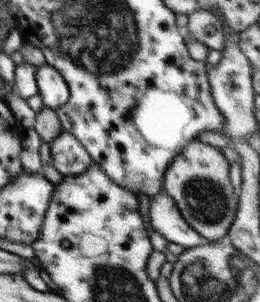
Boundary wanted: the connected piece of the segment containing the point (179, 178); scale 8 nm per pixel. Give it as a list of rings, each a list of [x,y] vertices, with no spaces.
[[[195,139],[173,157],[163,179],[163,189],[175,201],[183,219],[211,243],[227,235],[239,207],[240,195],[231,185],[229,168],[229,161],[218,148]]]

